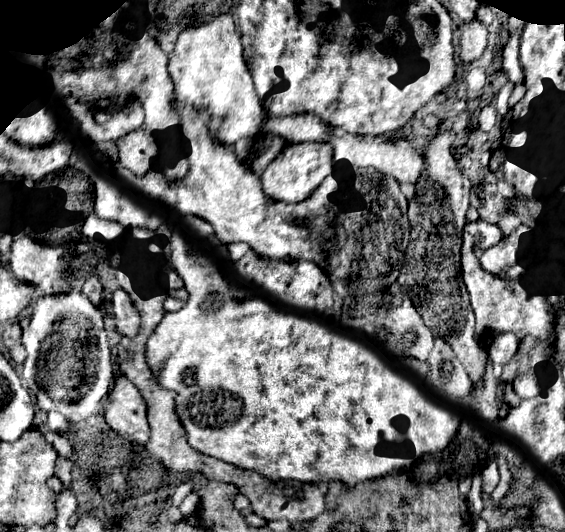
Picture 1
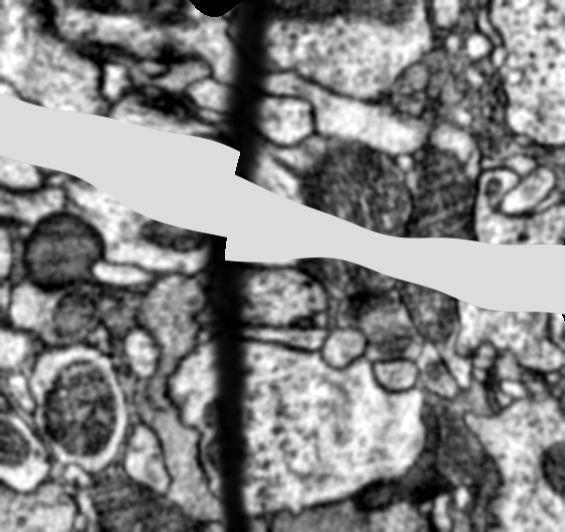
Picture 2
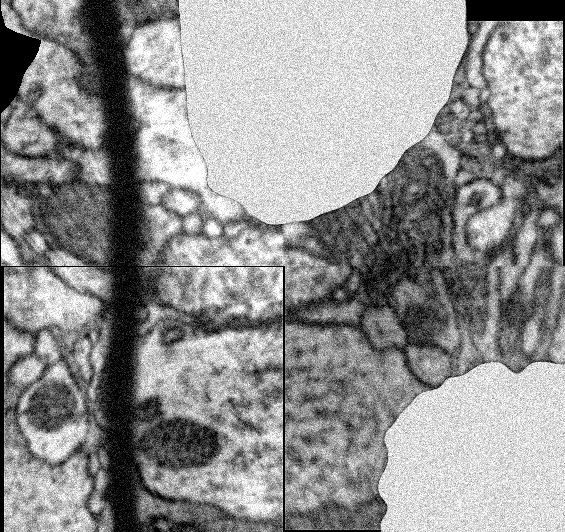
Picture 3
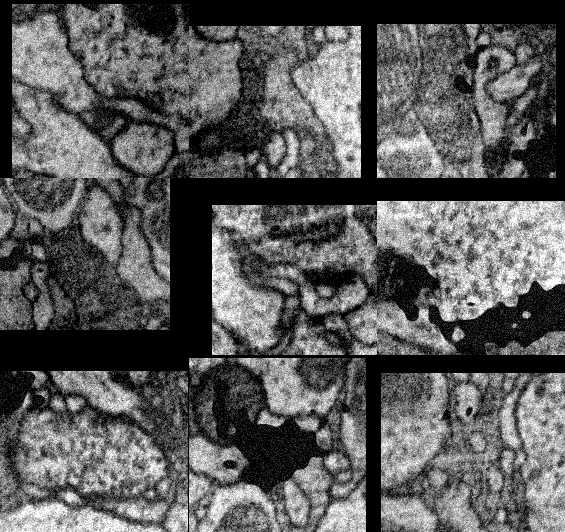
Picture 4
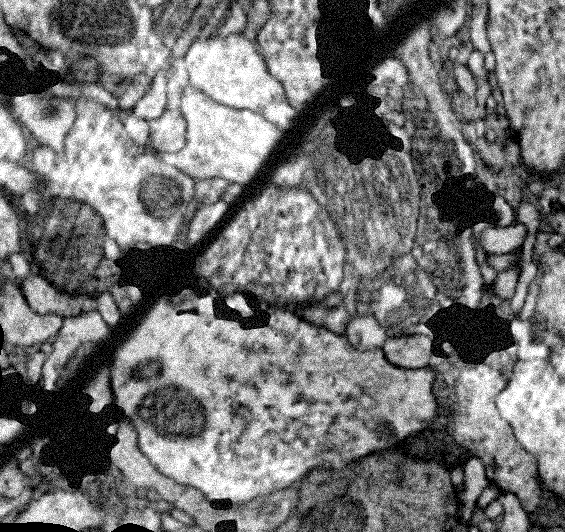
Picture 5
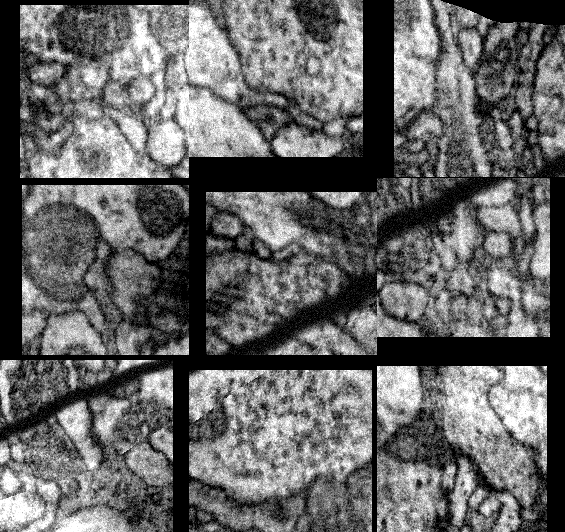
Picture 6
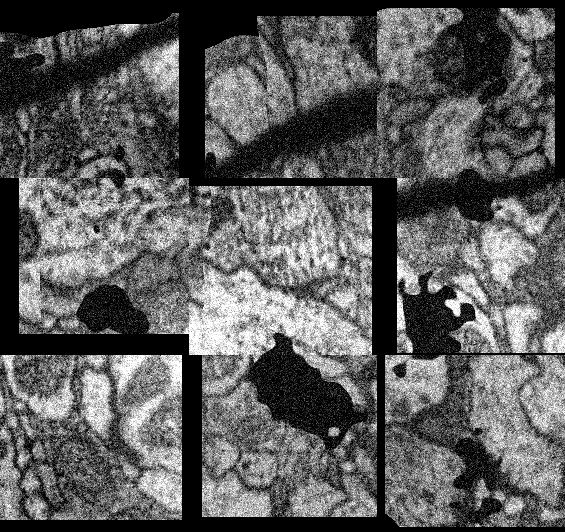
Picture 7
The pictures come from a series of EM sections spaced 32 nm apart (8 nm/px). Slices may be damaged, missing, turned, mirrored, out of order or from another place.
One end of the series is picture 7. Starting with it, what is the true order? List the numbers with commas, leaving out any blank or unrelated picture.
7, 6, 5, 3, 4, 1, 2

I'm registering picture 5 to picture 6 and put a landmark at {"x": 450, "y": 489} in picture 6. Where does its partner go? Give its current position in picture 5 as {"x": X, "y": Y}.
{"x": 459, "y": 489}

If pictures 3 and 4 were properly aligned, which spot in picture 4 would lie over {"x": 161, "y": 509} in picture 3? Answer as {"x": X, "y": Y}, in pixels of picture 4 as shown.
{"x": 165, "y": 294}

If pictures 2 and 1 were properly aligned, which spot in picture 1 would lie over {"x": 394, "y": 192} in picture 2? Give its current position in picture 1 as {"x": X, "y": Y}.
{"x": 395, "y": 221}

